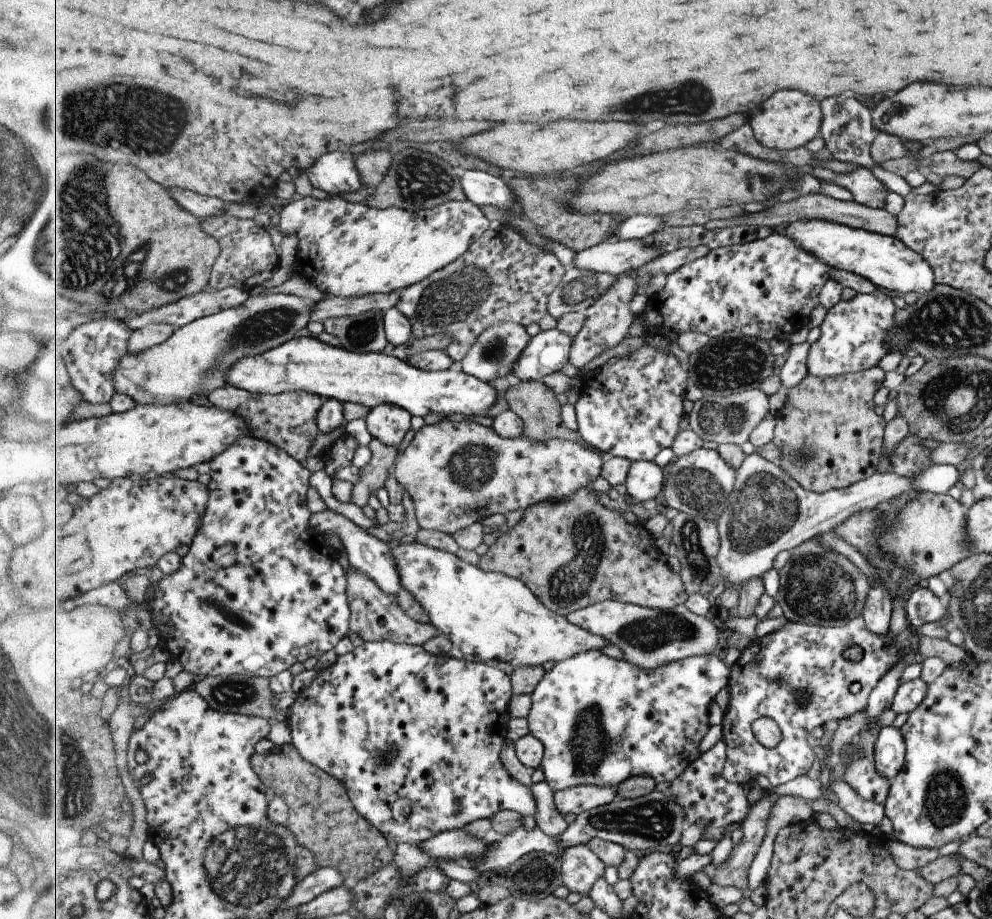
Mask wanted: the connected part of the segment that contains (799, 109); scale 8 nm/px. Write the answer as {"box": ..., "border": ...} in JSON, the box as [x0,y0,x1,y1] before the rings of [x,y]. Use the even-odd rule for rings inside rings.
{"box":[748,90,821,151],"border":[[[783,90],[777,92],[777,96],[769,98],[765,104],[761,104],[761,108],[753,112],[748,122],[754,128],[757,140],[761,144],[770,149],[790,151],[809,144],[813,136],[817,136],[821,119],[819,102],[813,96],[797,90]]]}

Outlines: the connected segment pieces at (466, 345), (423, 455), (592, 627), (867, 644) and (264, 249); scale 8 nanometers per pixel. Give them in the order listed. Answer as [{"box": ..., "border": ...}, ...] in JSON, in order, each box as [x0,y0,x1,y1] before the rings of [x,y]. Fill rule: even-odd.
[{"box":[397,224,567,363],"border":[[[503,224],[499,230],[489,229],[469,250],[454,263],[434,272],[427,279],[404,289],[397,307],[409,317],[414,330],[414,338],[422,339],[431,335],[453,335],[454,341],[447,353],[458,363],[461,362],[478,341],[481,333],[496,323],[517,323],[528,327],[541,322],[548,313],[548,300],[552,292],[560,286],[567,267],[551,251],[542,251],[523,235]]]},{"box":[391,419,605,535],"border":[[[447,419],[434,424],[424,424],[415,431],[395,462],[391,474],[410,495],[419,528],[454,535],[493,514],[503,515],[519,508],[524,511],[547,499],[575,499],[580,488],[589,486],[595,478],[602,476],[605,460],[597,450],[583,444],[581,439],[553,439],[547,443],[532,441],[527,437],[506,439],[492,426],[483,426],[475,420],[451,422]]]},{"box":[567,601,721,669],"border":[[[603,601],[576,610],[567,617],[576,625],[604,636],[611,644],[621,647],[626,654],[625,659],[642,669],[654,669],[690,656],[712,653],[721,638],[721,629],[712,620],[695,614],[685,604],[660,611],[623,601]]]},{"box":[721,615,914,786],"border":[[[862,615],[838,627],[822,627],[787,620],[787,624],[781,630],[762,639],[757,638],[751,646],[741,652],[731,667],[732,672],[727,686],[730,701],[721,724],[723,740],[728,745],[725,778],[744,785],[755,782],[755,778],[762,774],[768,778],[772,786],[805,779],[805,774],[809,774],[811,766],[817,764],[816,752],[813,752],[810,746],[810,734],[813,728],[825,724],[827,720],[841,720],[863,711],[868,704],[868,694],[886,671],[898,661],[900,651],[903,649],[906,654],[909,649],[914,648],[913,644],[896,637],[888,642],[885,636],[886,634],[872,633],[864,623]],[[850,646],[858,646],[861,649],[862,654],[858,661],[850,661],[843,656],[843,651]],[[761,717],[769,717],[779,723],[784,736],[779,746],[770,749],[757,740],[752,726]]]},{"box":[202,214,279,291],"border":[[[230,214],[202,220],[206,233],[213,235],[222,248],[221,254],[212,270],[209,281],[210,290],[223,290],[229,287],[241,287],[250,291],[273,276],[279,267],[279,249],[273,244],[267,228],[259,226],[253,219],[241,219]]]}]

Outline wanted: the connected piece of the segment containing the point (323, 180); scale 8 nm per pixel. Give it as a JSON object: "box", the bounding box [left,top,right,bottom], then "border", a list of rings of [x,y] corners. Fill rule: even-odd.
{"box":[305,149,366,196],"border":[[[346,149],[324,154],[305,173],[315,188],[324,190],[330,196],[357,192],[366,186],[356,160]]]}

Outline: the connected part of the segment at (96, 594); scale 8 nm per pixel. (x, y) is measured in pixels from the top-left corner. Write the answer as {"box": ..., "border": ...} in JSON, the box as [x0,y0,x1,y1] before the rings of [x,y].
{"box":[62,582,129,611],"border":[[[119,582],[103,585],[79,595],[73,600],[65,601],[65,604],[62,604],[62,610],[72,611],[78,606],[86,604],[100,604],[114,609],[125,609],[129,604],[126,586],[125,584],[119,584]]]}

